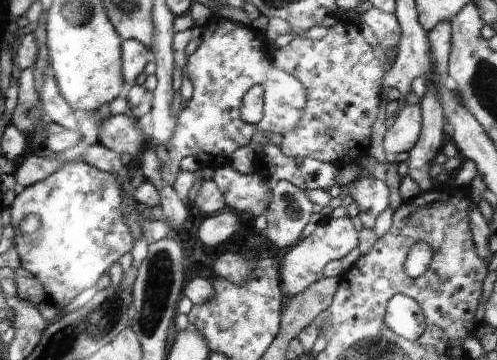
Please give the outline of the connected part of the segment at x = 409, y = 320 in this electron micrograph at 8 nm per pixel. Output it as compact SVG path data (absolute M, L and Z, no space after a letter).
M406 293L391 297L386 309L386 324L397 336L410 341L418 339L427 328L420 304Z

